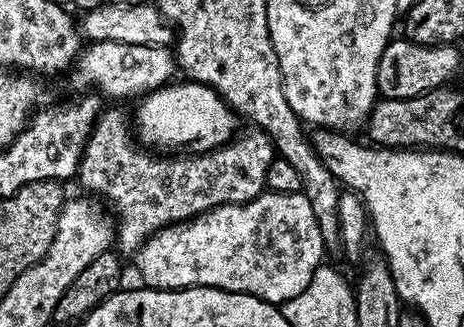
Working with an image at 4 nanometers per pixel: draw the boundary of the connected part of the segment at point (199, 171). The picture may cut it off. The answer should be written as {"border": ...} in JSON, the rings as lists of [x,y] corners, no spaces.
{"border":[[[103,110],[88,137],[88,145],[82,154],[76,179],[77,182],[82,182],[82,187],[86,190],[83,192],[94,197],[106,195],[107,201],[114,206],[117,250],[123,256],[133,256],[162,227],[185,223],[186,220],[195,219],[197,215],[203,215],[205,211],[211,211],[213,207],[220,205],[247,203],[266,190],[268,165],[276,157],[276,148],[265,131],[254,129],[251,132],[251,135],[239,134],[215,151],[178,153],[171,157],[169,154],[155,153],[139,146],[131,120],[124,112]]]}

